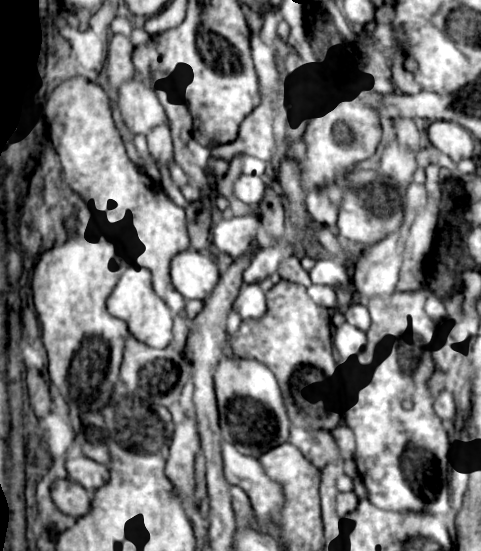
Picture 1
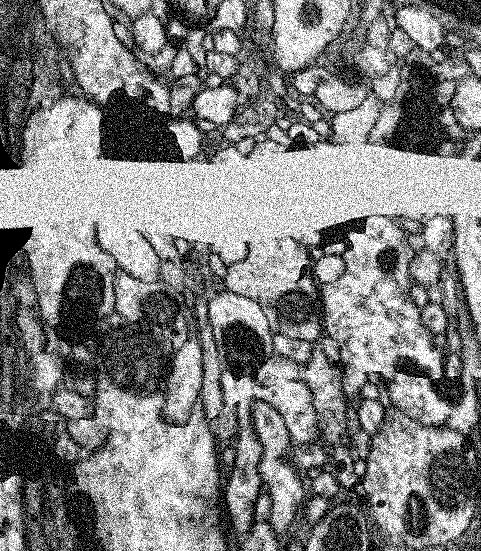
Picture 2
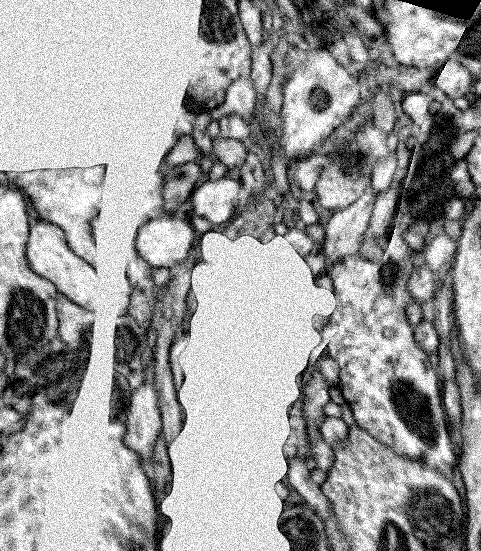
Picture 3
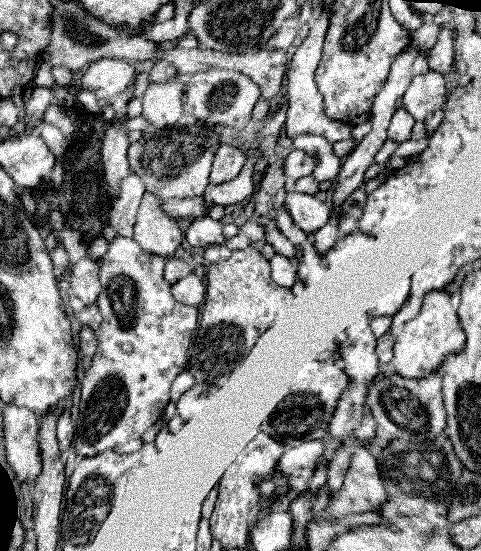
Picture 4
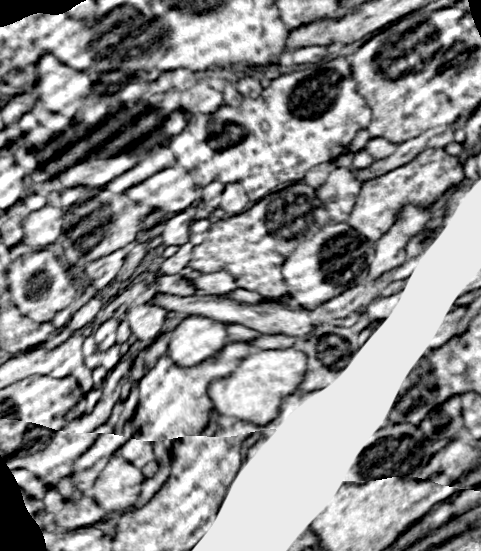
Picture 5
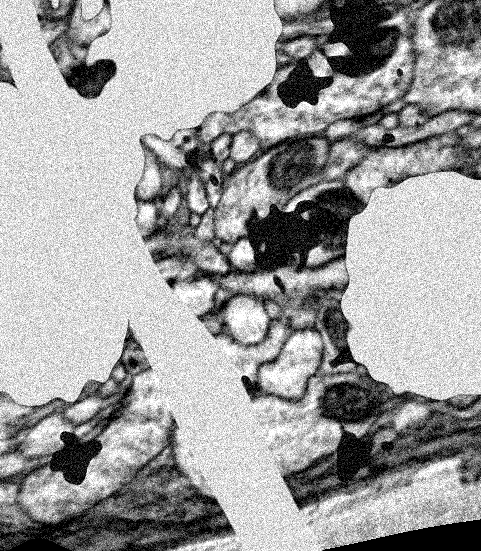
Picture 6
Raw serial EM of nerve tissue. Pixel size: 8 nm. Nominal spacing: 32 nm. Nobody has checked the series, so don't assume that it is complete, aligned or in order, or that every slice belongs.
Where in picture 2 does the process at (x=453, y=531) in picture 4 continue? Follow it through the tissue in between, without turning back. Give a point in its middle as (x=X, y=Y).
(x=77, y=406)

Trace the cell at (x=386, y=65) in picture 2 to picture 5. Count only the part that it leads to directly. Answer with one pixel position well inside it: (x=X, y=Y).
(x=42, y=225)

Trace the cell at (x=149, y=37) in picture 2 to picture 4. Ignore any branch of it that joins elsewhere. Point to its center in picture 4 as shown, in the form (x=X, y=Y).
(x=398, y=130)

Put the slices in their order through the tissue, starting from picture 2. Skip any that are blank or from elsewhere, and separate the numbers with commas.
2, 3, 6, 1, 5, 4

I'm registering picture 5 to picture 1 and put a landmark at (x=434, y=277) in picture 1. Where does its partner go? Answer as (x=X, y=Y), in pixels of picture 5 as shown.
(x=149, y=135)

